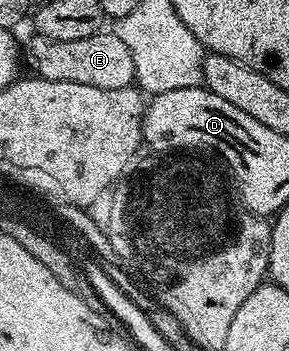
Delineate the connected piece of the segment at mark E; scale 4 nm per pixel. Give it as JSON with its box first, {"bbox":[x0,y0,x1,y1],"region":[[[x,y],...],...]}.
{"bbox":[25,32,135,88],"region":[[[35,32],[25,42],[25,62],[32,66],[34,73],[45,80],[69,80],[77,84],[89,84],[93,88],[125,88],[135,82],[133,56],[129,56],[129,47],[117,40],[113,32],[100,32],[85,36],[85,40],[49,40],[45,35]]]}

